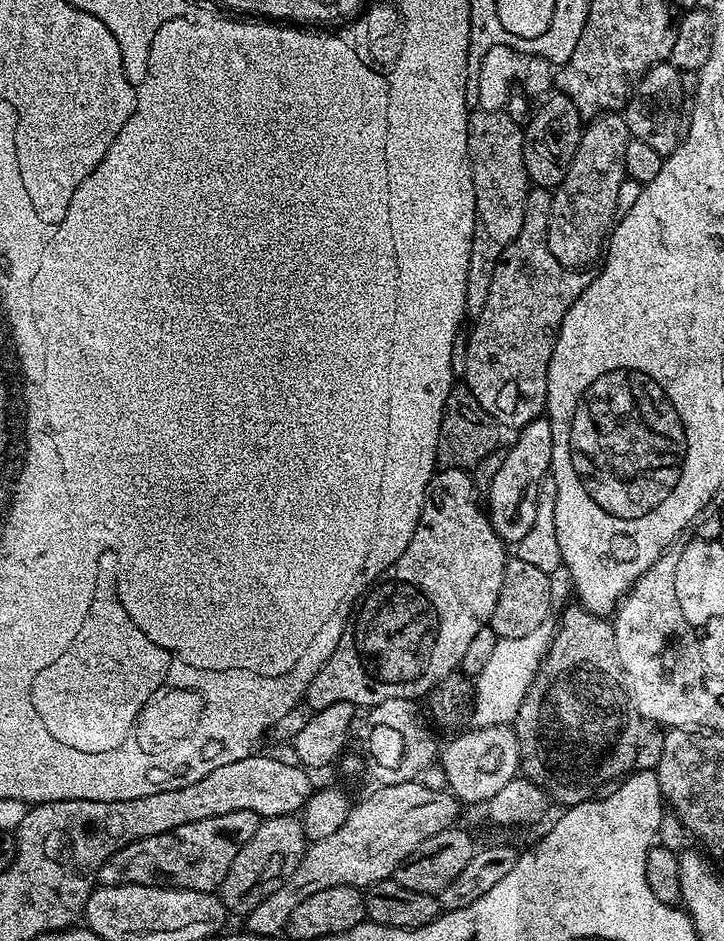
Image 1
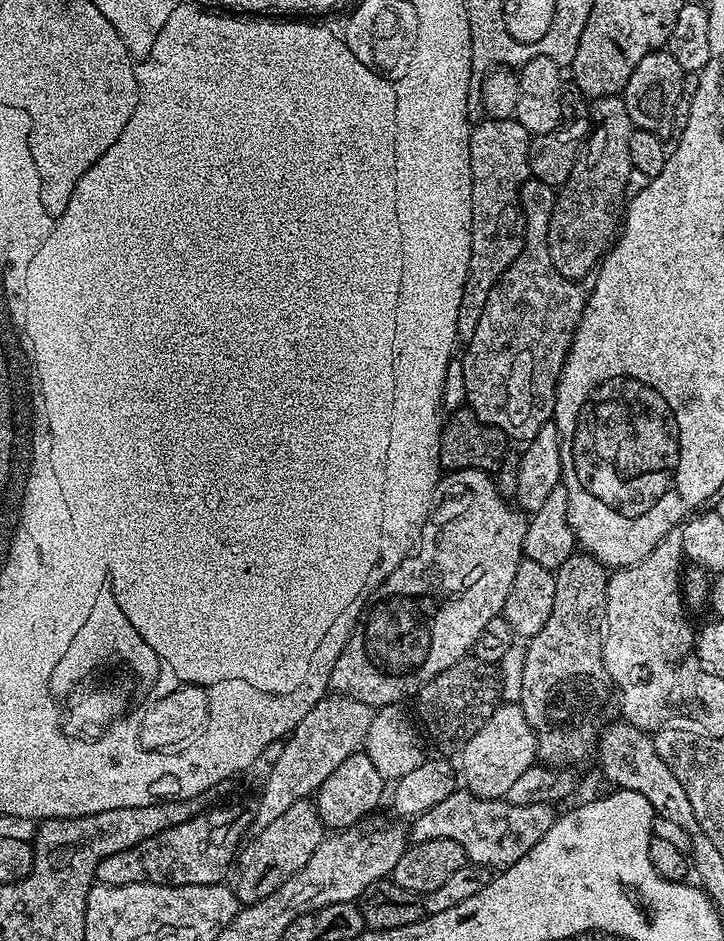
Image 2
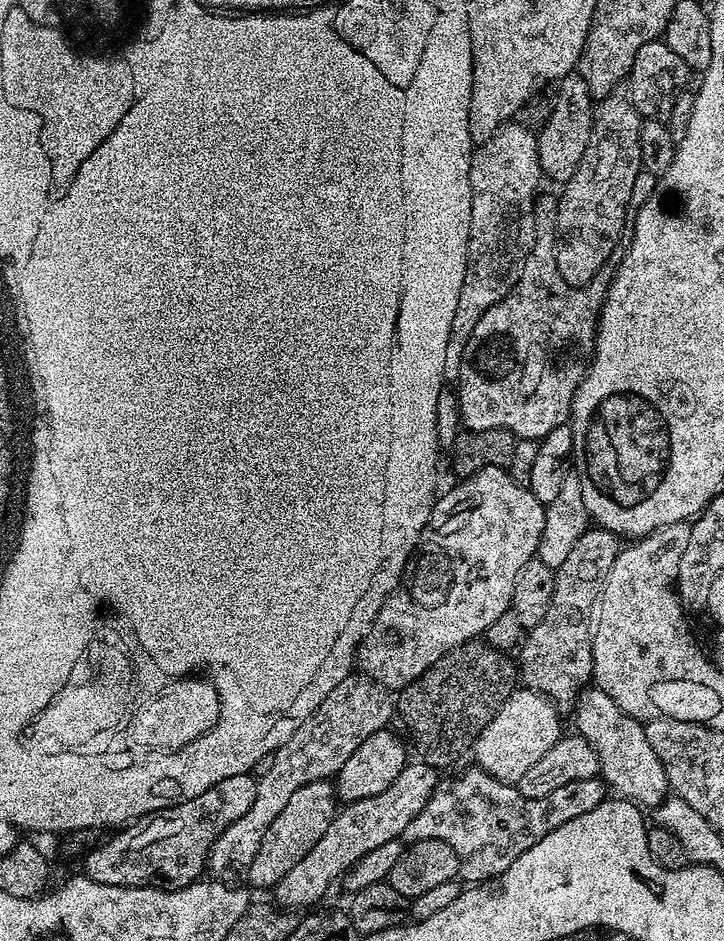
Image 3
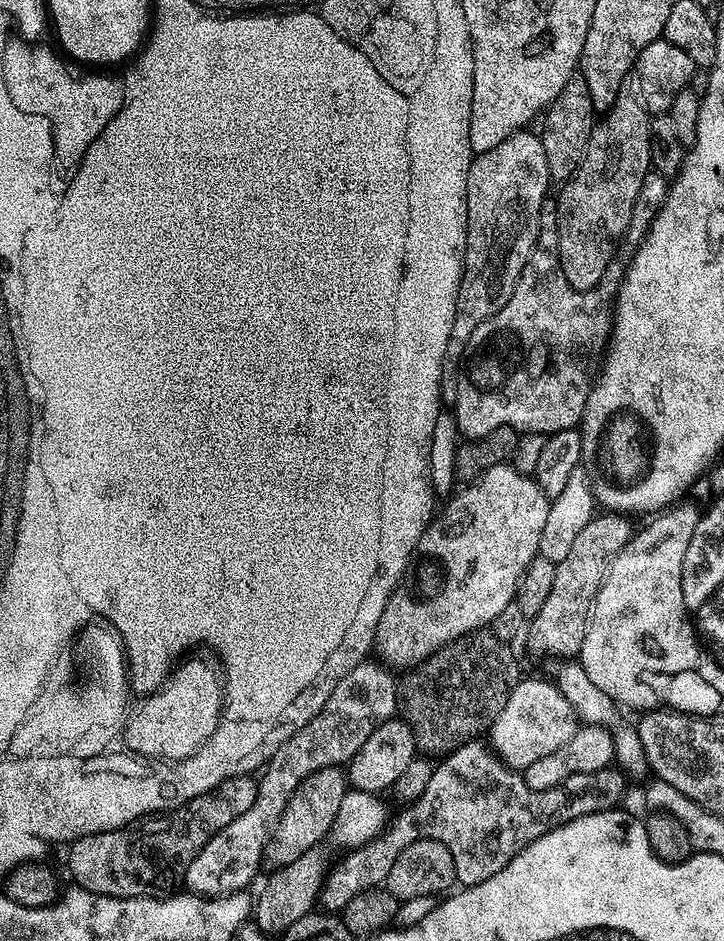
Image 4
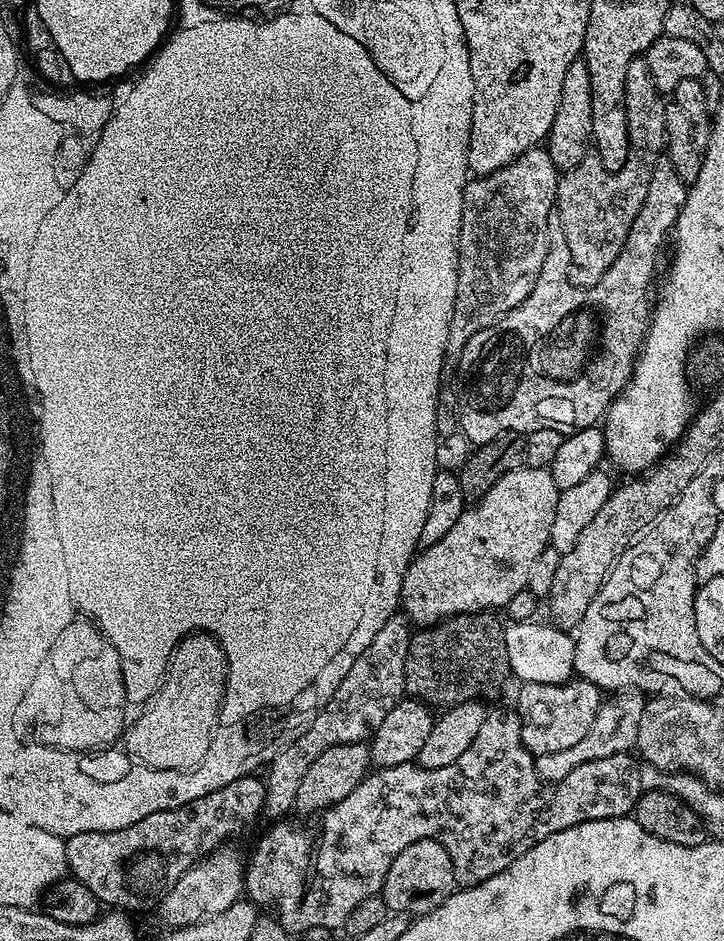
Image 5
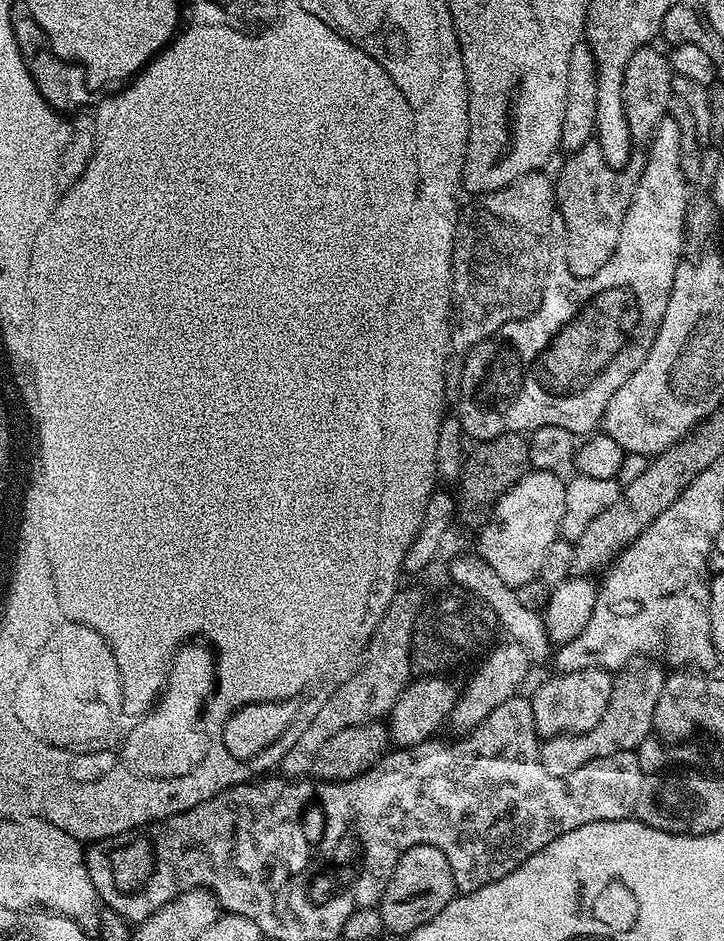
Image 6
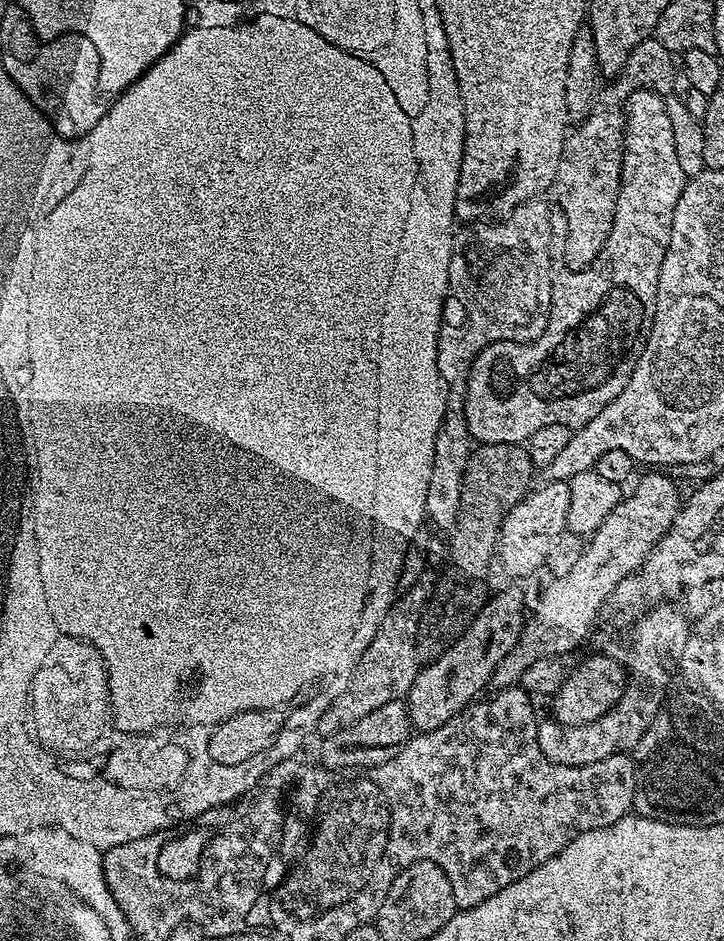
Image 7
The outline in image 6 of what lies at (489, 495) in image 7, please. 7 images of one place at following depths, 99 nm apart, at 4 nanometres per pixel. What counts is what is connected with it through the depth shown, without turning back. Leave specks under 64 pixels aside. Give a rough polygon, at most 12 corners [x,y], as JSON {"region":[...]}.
{"region":[[519,432],[477,443],[454,488],[459,523],[487,522],[530,471]]}

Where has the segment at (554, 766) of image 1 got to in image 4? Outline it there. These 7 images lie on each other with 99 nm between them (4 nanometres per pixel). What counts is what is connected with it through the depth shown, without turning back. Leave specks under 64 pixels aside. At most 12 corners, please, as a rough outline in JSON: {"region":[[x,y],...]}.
{"region":[[601,511],[556,564],[531,617],[542,651],[572,658],[631,519]]}

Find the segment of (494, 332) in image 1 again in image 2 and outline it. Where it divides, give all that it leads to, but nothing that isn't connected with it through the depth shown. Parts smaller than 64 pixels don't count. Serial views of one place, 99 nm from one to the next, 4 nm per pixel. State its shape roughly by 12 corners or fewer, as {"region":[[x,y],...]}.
{"region":[[557,189],[520,191],[524,249],[462,353],[466,404],[520,442],[524,332],[548,332],[548,408],[595,275],[548,249]]}

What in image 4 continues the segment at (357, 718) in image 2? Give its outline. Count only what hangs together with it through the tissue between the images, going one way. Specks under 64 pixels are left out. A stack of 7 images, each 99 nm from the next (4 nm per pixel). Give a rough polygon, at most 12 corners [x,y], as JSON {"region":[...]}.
{"region":[[363,660],[273,754],[254,806],[190,862],[193,896],[243,892],[310,774],[347,765],[398,712]]}

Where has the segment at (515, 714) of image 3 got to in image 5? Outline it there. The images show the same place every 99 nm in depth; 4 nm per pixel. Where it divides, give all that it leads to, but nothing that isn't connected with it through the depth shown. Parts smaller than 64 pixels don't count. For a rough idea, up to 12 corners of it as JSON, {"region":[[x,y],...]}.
{"region":[[525,683],[522,742],[533,757],[590,734],[602,690]]}

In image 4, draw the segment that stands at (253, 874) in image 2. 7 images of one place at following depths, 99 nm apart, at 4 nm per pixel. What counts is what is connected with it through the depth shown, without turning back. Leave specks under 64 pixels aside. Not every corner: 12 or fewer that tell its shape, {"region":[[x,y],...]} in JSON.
{"region":[[343,767],[290,794],[267,863],[289,864],[333,831],[350,790]]}

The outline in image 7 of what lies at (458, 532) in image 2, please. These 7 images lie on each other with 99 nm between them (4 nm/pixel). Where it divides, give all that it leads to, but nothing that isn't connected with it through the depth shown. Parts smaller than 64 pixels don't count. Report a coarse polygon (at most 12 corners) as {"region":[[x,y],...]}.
{"region":[[562,480],[533,487],[508,511],[498,556],[510,575],[544,567],[567,529]]}

